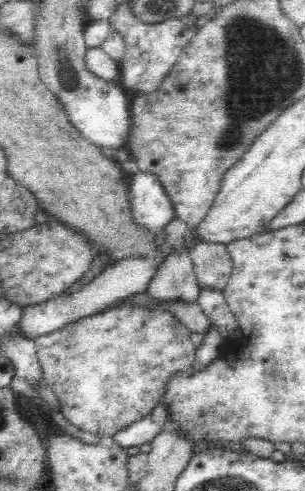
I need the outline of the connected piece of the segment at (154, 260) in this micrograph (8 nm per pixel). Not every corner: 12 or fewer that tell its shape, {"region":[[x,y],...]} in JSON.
{"region":[[165,260],[108,264],[70,297],[23,308],[19,331],[34,340],[145,291]]}

